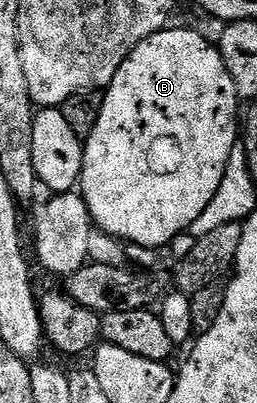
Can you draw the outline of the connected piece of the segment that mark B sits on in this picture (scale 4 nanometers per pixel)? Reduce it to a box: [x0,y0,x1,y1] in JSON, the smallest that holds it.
[81,27,241,251]

